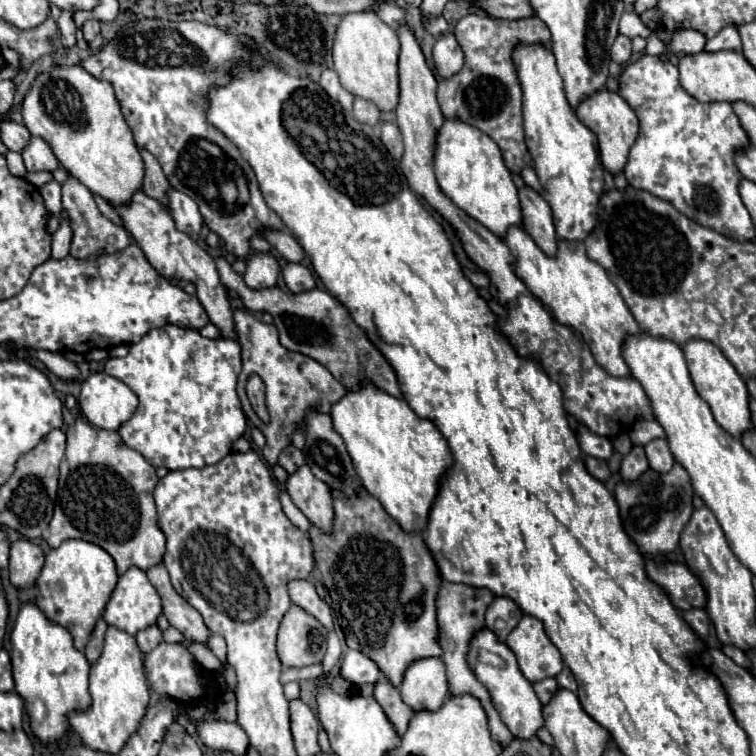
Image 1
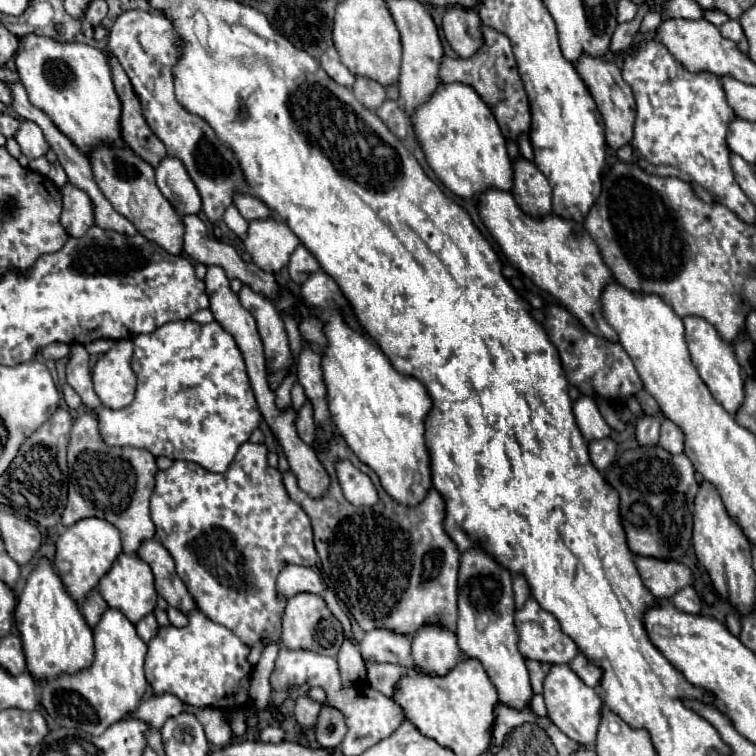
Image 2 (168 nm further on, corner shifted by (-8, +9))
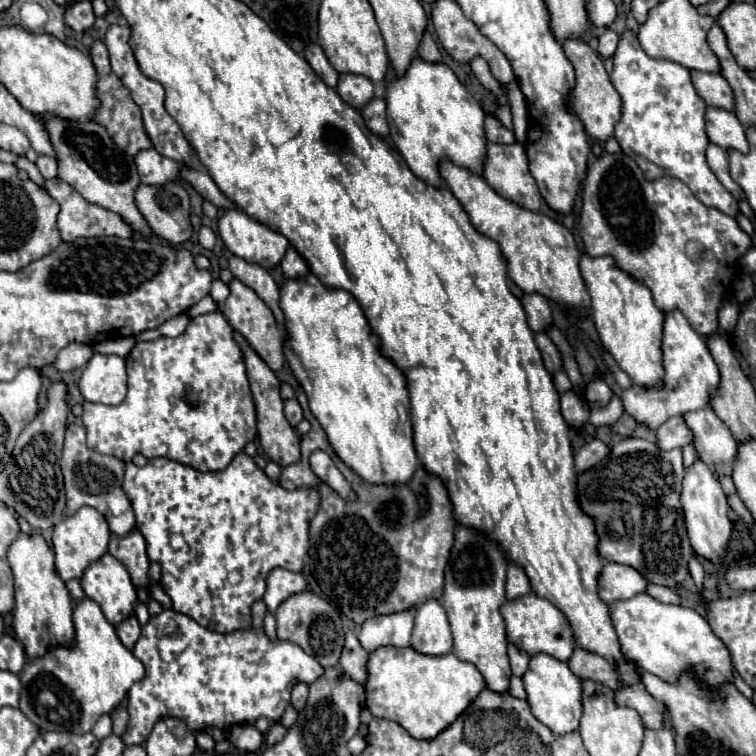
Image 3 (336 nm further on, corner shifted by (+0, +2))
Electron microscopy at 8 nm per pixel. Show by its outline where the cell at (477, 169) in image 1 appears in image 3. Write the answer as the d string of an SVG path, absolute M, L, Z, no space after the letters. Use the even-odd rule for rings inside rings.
M416 57L406 75L394 79L386 87L386 113L398 153L402 153L410 169L428 185L444 187L444 179L440 177L442 161L482 175L488 153L488 139L484 133L486 113L480 101L464 89L448 65L430 65Z

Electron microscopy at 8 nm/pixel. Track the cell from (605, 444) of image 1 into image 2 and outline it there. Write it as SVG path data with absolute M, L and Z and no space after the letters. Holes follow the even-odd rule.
M580 396L574 406L574 416L576 416L576 424L582 432L582 436L590 442L590 440L600 440L610 436L610 426L604 422L604 418L598 412L596 402L590 396Z

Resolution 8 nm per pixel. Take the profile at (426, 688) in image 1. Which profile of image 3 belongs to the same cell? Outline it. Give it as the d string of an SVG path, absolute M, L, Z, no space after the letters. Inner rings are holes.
M426 601L416 609L410 647L422 655L436 655L436 657L452 651L450 625L438 601Z

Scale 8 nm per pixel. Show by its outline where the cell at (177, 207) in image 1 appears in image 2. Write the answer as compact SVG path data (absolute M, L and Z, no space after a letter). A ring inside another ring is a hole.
M166 156L154 168L156 170L156 184L164 198L174 206L178 214L198 214L202 208L200 194L190 180L184 164L180 158Z

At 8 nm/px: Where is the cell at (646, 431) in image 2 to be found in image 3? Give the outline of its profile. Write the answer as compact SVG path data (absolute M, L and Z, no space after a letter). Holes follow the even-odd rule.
M680 311L666 313L662 351L664 351L666 387L660 391L654 391L654 389L642 389L638 385L632 385L630 389L622 391L624 411L632 415L638 421L638 425L644 425L648 429L658 429L666 419L674 415L710 407L710 399L720 385L720 373L708 351L706 339L700 337L690 327L688 319Z

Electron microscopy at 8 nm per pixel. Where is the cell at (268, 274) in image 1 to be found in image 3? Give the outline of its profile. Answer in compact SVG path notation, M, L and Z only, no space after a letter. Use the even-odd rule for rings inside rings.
M226 211L220 219L218 219L218 233L224 241L224 245L240 259L248 261L248 263L256 263L264 269L270 269L274 265L278 265L282 261L282 257L286 255L286 249L288 249L288 239L278 233L276 229L248 217L246 213L242 211Z

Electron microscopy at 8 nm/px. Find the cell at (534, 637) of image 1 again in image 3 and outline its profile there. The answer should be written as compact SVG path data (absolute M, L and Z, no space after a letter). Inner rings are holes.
M528 593L526 597L518 597L514 601L506 601L502 605L502 617L506 623L508 643L516 645L520 651L528 655L546 653L558 661L568 661L574 651L574 637L566 617L546 599L538 597L536 593Z

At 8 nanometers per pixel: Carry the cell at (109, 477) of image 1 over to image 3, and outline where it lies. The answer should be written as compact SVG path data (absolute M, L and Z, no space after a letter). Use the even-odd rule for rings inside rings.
M70 425L66 429L66 441L64 441L64 453L60 459L60 467L64 475L64 489L66 489L66 515L74 515L74 511L78 511L82 505L88 505L106 517L110 531L118 537L126 537L130 531L136 529L134 509L130 505L128 495L122 491L126 463L118 457L90 451L86 447L84 427Z

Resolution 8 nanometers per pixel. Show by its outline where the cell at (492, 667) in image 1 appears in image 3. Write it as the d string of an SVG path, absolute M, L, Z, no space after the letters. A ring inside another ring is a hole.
M458 527L454 547L450 553L450 563L446 569L444 595L440 599L446 609L448 623L454 639L454 655L462 661L474 663L482 673L484 683L494 693L510 691L510 661L506 653L506 629L500 615L500 607L504 605L504 585L506 585L506 559L504 553L486 539L476 529Z

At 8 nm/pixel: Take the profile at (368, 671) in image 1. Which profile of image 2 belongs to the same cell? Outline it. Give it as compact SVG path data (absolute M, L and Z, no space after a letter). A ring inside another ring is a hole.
M378 628L364 634L360 642L360 652L364 660L392 662L392 664L398 662L402 666L410 666L410 646L412 636Z

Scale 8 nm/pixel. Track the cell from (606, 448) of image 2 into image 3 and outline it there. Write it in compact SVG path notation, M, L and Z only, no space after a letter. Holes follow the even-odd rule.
M592 439L588 443L584 443L578 451L576 451L576 471L584 473L592 467L596 467L606 455L610 453L610 449L600 441L600 439Z

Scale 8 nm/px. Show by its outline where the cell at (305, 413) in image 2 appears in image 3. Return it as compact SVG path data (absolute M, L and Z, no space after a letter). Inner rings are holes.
M296 399L284 401L284 415L286 415L286 419L288 419L288 423L290 423L292 427L296 427L296 425L302 421L302 407L298 405Z

